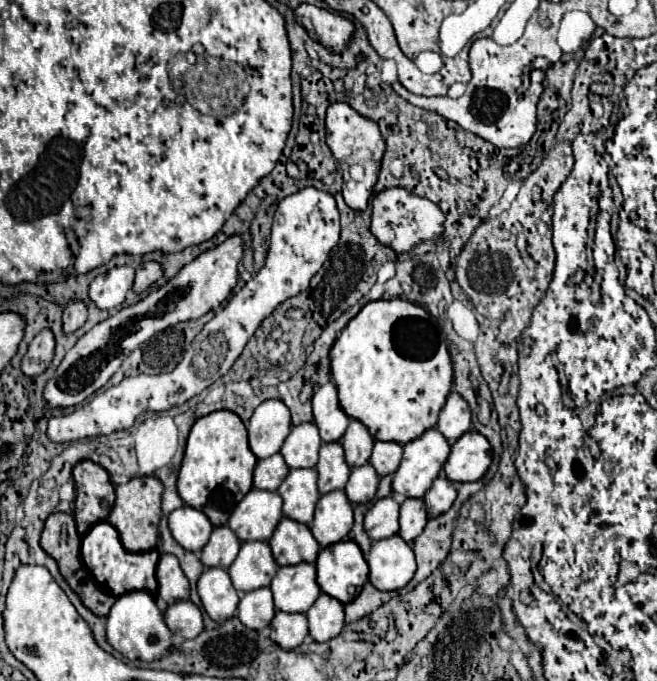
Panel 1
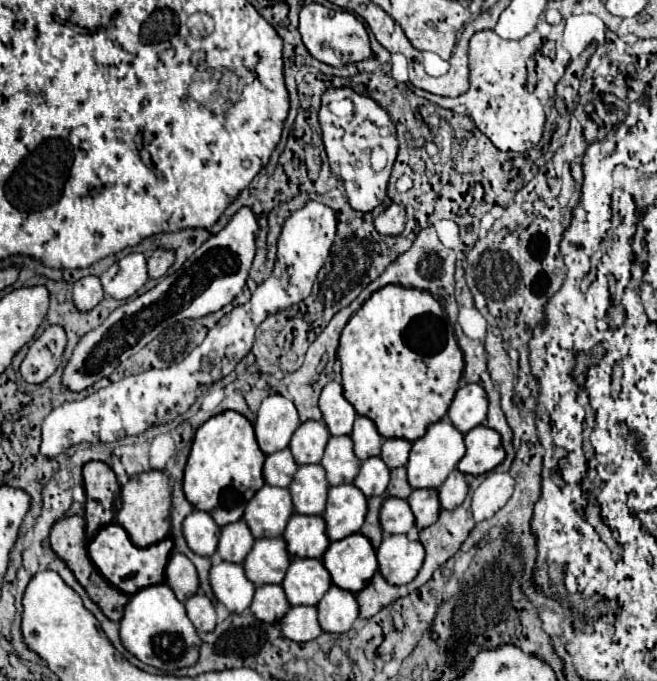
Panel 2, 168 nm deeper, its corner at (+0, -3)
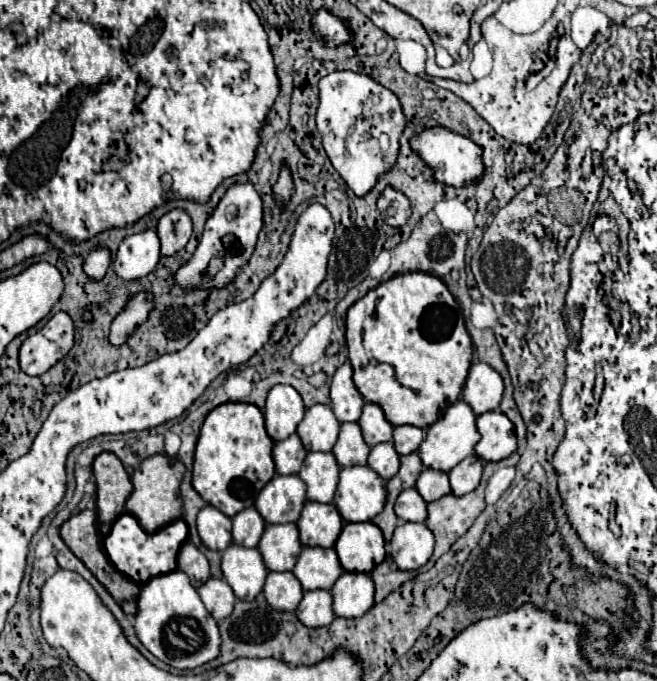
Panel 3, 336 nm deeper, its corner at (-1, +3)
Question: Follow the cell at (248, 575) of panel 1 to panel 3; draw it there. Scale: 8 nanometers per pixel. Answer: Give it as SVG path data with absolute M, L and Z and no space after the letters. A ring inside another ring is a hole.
M268 524L258 542L258 550L268 570L272 572L292 570L300 554L296 524Z

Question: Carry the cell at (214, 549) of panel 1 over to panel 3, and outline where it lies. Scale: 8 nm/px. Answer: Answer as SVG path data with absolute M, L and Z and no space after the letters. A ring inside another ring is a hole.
M244 508L232 518L232 542L244 548L256 548L264 526L266 524L256 508Z

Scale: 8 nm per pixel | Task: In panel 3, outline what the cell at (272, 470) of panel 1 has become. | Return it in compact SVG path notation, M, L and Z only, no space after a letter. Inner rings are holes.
M298 434L288 436L282 442L274 444L272 456L274 456L274 464L276 464L276 472L278 474L296 474L300 470L300 464L306 458L306 450L298 438Z

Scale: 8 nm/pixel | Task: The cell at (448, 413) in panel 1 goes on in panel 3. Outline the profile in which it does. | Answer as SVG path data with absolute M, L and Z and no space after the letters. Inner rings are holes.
M474 364L468 372L466 384L462 388L462 400L472 406L472 412L476 416L484 412L492 412L498 408L502 400L504 384L500 374L490 368L488 364Z

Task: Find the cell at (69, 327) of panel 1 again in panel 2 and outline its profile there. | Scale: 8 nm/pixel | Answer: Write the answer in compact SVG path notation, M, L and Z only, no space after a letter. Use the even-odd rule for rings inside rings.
M85 276L75 282L73 302L79 310L85 312L85 310L95 308L95 304L99 304L103 296L105 294L103 294L103 286L101 286L99 276Z

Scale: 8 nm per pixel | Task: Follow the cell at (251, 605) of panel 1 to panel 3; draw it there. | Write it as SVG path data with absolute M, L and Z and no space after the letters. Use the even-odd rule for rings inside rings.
M270 572L262 594L274 610L284 612L294 612L300 604L300 598L304 596L302 586L296 582L296 576L292 572Z

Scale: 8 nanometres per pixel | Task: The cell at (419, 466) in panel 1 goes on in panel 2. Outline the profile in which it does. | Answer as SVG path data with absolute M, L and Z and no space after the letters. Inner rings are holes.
M443 418L427 430L425 436L413 442L409 462L407 462L407 478L413 488L439 488L445 478L457 468L459 460L465 456L465 442L463 434L453 426L449 418Z

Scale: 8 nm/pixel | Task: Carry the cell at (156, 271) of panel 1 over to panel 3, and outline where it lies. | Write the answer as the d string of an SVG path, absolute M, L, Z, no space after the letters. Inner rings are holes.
M172 210L158 222L158 238L160 238L160 254L174 256L178 250L186 246L192 236L190 216L182 210Z

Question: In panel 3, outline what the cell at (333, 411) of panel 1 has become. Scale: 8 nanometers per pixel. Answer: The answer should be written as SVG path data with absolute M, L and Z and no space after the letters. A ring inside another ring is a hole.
M342 364L330 386L330 406L338 418L338 422L356 422L362 414L364 398L352 382L352 366Z

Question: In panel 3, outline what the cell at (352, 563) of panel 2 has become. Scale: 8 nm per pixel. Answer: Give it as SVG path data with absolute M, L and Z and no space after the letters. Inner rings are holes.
M372 522L346 524L334 544L338 560L346 572L372 572L384 558L384 536Z

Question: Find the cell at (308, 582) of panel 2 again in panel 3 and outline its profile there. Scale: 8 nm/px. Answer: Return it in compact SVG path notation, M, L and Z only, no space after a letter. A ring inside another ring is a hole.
M302 548L292 574L302 584L302 590L330 590L342 574L334 548Z

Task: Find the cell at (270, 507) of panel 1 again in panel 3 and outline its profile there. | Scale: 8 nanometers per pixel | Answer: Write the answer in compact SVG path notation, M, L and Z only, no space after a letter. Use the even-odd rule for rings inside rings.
M276 474L256 496L256 510L268 524L296 522L306 500L304 482L296 476Z

